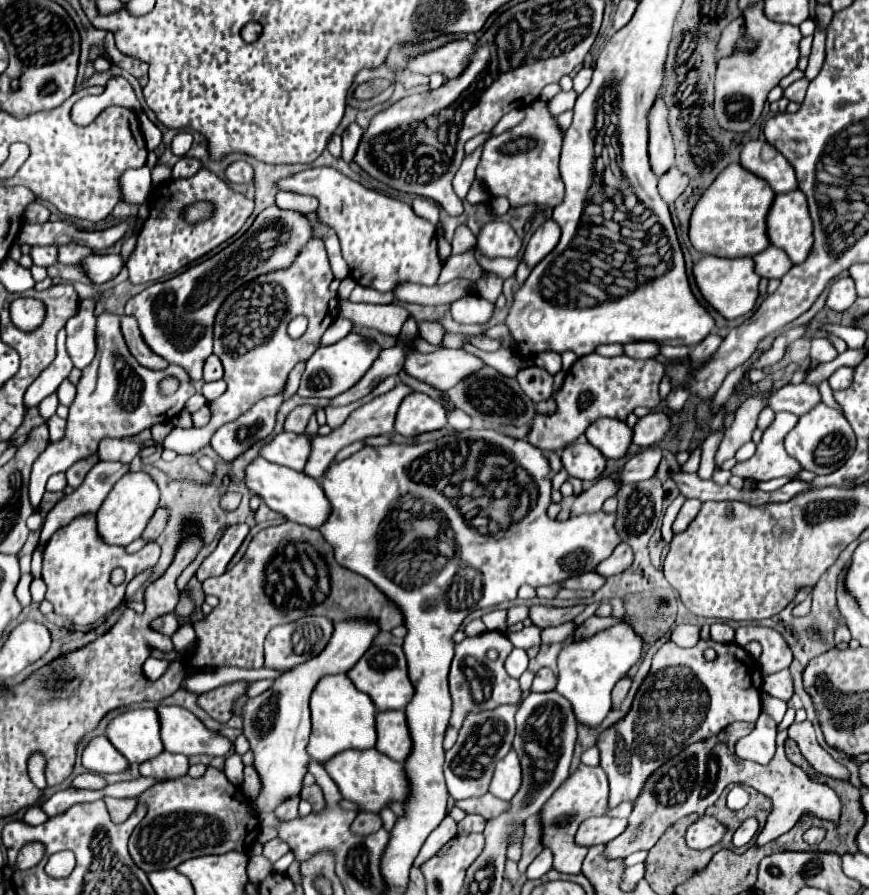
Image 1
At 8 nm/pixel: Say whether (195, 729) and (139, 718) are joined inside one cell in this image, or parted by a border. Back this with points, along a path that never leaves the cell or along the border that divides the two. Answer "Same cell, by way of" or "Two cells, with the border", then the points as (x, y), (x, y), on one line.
Two cells, with the border (157, 708), (157, 712), (160, 716), (160, 735), (165, 750)

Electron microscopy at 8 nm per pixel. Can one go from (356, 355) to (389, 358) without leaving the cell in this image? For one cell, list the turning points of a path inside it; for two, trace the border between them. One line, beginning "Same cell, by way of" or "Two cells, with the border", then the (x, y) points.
Two cells, with the border (330, 398), (351, 389), (364, 376), (364, 373), (368, 372), (372, 363), (378, 358), (381, 349)

